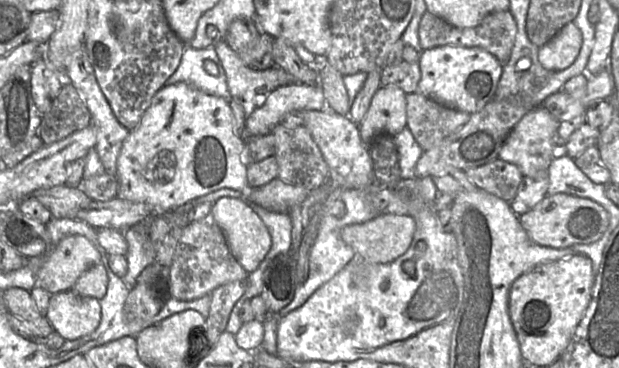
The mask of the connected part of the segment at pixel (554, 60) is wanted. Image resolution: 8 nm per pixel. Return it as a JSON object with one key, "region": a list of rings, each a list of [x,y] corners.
{"region":[[[571,21],[549,42],[539,47],[539,61],[549,71],[559,72],[565,70],[576,60],[581,45],[582,33]]]}

